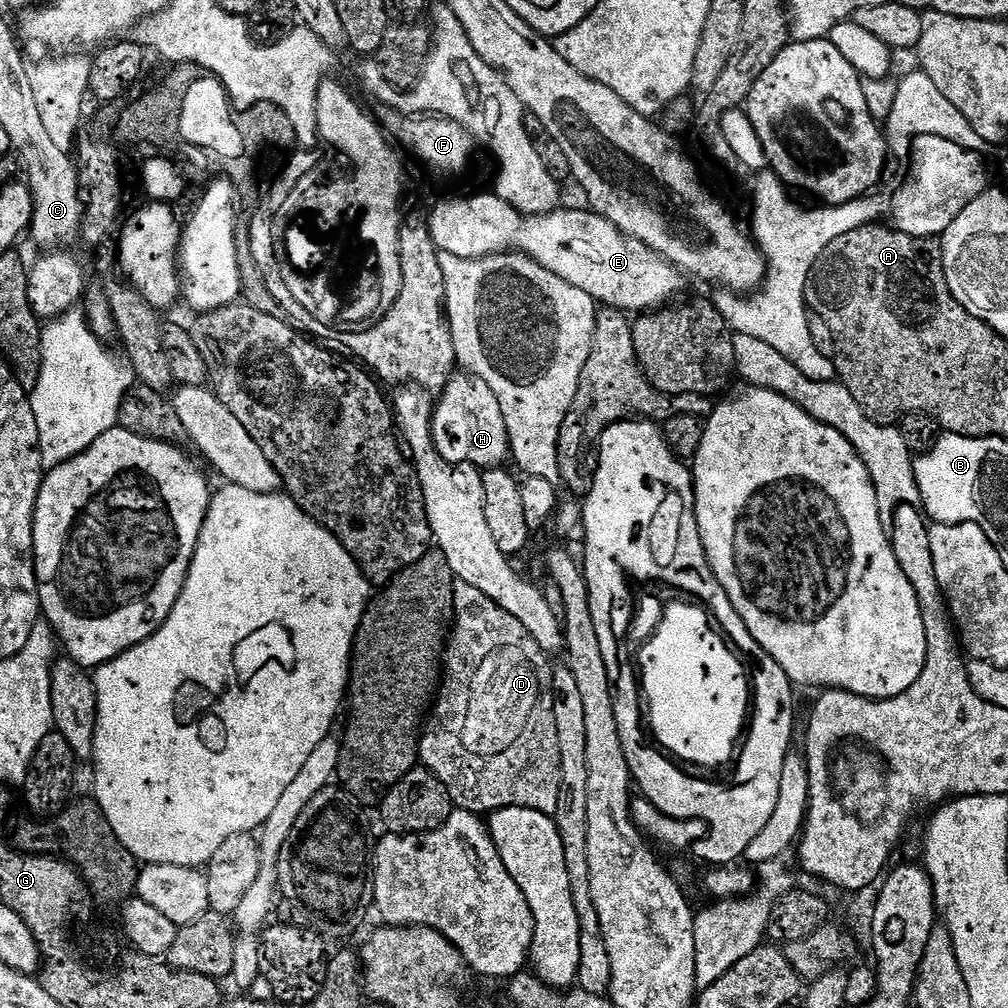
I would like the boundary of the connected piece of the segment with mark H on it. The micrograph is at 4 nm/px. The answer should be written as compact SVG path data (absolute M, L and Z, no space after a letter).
M471 374L453 375L441 391L433 409L432 440L439 456L446 461L451 464L472 464L481 470L505 463L511 451L498 398L490 386L482 382L482 378Z

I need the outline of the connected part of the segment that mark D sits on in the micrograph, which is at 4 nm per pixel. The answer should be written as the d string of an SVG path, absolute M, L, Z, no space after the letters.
M457 583L454 590L454 606L456 607L454 623L450 628L446 655L442 661L442 683L420 737L420 760L423 767L433 772L444 783L457 809L477 814L491 814L499 808L526 808L532 814L555 817L560 797L560 755L558 754L558 726L554 726L553 665L548 664L549 653L540 649L538 642L534 642L526 626L522 626L522 622L518 622L514 614L502 610L502 606L486 598L482 590L474 590L474 586Z

